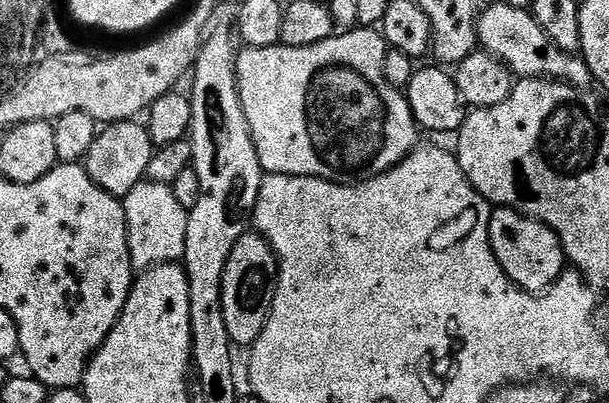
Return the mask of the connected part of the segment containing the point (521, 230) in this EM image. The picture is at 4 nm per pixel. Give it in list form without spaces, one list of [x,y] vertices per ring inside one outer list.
[[[495,207],[489,221],[489,241],[501,269],[523,291],[542,293],[558,281],[565,270],[563,246],[553,229],[522,215],[512,207]]]

